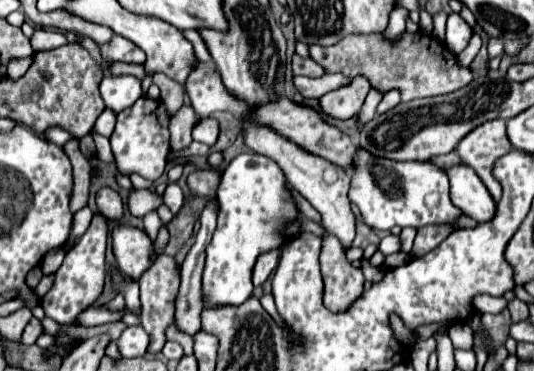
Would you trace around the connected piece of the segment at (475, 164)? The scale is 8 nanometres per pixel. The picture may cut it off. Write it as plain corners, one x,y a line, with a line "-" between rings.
500,118
474,128
468,136
460,140
456,148
462,162
472,166
476,174
482,176
482,182
494,200
500,198
502,188
492,178
492,166
494,166
494,160
498,160
510,148
512,144
508,142
508,136
506,136
506,122
502,122

